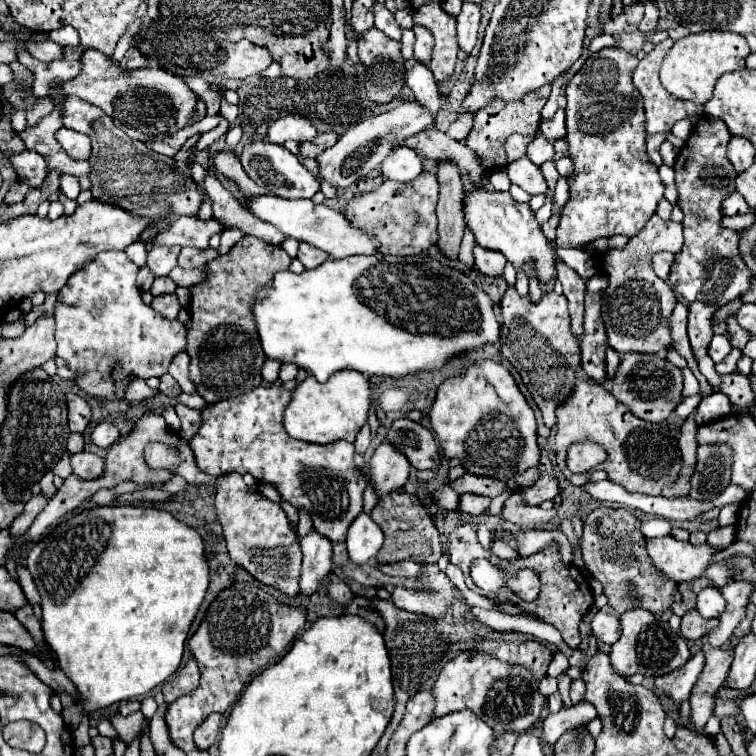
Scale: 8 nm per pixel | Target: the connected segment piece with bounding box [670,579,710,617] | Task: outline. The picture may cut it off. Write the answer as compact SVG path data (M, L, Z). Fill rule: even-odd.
M694 579L694 581L686 581L686 583L680 583L680 595L682 595L682 601L680 603L674 603L670 609L676 613L676 615L684 615L686 611L694 609L694 603L696 603L696 595L706 587L710 585L706 579Z

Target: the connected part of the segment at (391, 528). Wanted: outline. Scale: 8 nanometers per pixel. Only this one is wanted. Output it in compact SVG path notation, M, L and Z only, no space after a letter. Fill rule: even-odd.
M394 491L390 497L382 497L370 517L374 519L374 523L378 523L386 537L384 547L376 555L378 563L398 563L404 559L418 563L438 563L438 559L444 555L444 547L440 541L440 533L434 525L434 519L428 513L428 507L414 493ZM398 519L402 519L402 523Z

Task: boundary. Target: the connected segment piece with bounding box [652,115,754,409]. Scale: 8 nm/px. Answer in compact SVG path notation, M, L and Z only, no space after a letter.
M702 115L700 121L696 123L694 127L694 133L688 137L684 149L680 149L678 157L676 157L676 163L674 163L674 171L676 171L676 187L678 187L678 205L680 209L684 211L684 247L672 255L672 253L656 253L652 257L652 267L656 271L656 275L660 279L668 279L668 271L670 271L670 285L676 293L680 293L686 301L688 301L688 309L690 309L690 315L688 315L688 337L690 337L690 345L692 345L692 351L698 359L698 369L700 373L708 379L708 383L712 387L718 387L724 395L728 395L728 399L744 409L752 409L752 399L754 399L754 391L750 387L750 377L748 375L742 375L742 373L734 372L727 375L718 375L716 369L714 369L714 361L710 359L708 355L708 345L710 345L710 339L714 335L712 331L712 317L714 313L730 303L732 299L744 295L750 287L752 287L752 281L754 281L754 273L746 267L746 263L742 263L742 255L738 251L738 231L734 229L726 229L722 227L722 201L734 191L734 177L736 177L736 171L732 167L732 163L728 161L726 157L726 145L730 141L730 131L726 127L726 123L718 117L710 117L710 115Z

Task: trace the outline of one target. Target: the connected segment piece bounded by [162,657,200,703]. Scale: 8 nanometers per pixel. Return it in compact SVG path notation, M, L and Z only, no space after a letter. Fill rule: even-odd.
M192 657L182 669L178 669L162 687L164 699L166 703L176 701L178 697L194 691L198 687L200 681L200 669L198 669L198 661Z

